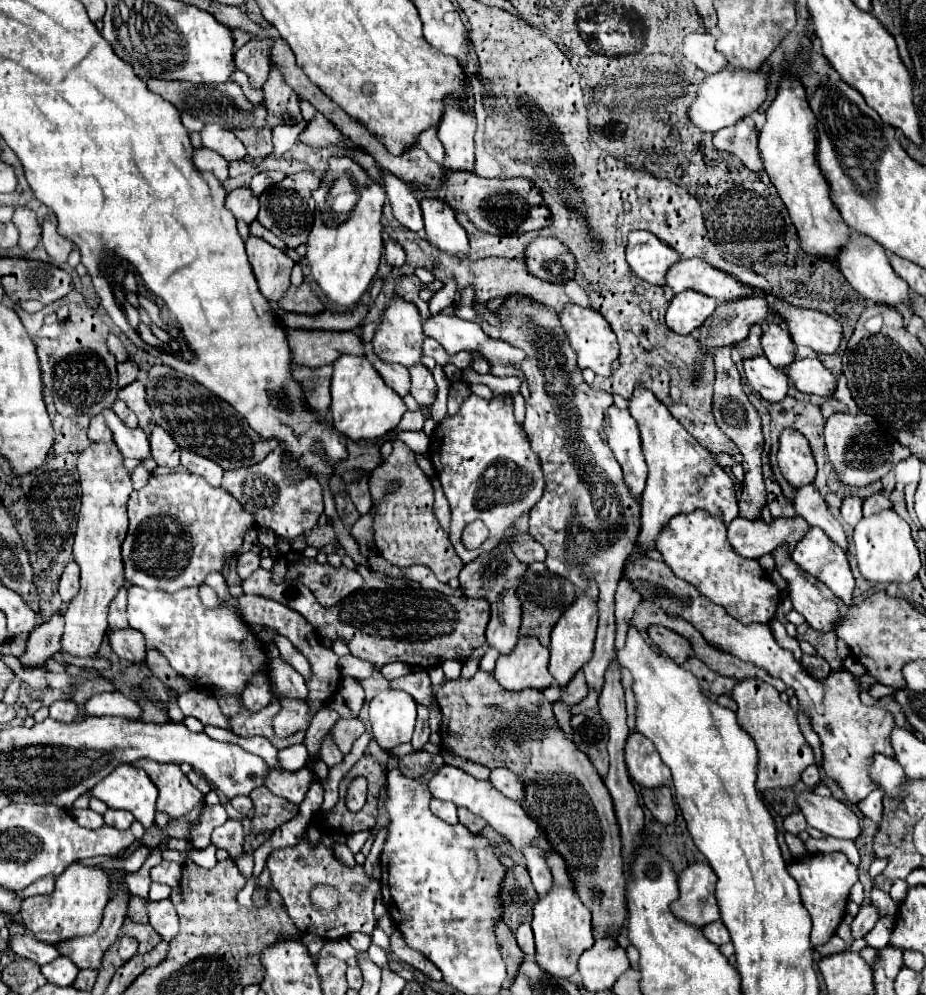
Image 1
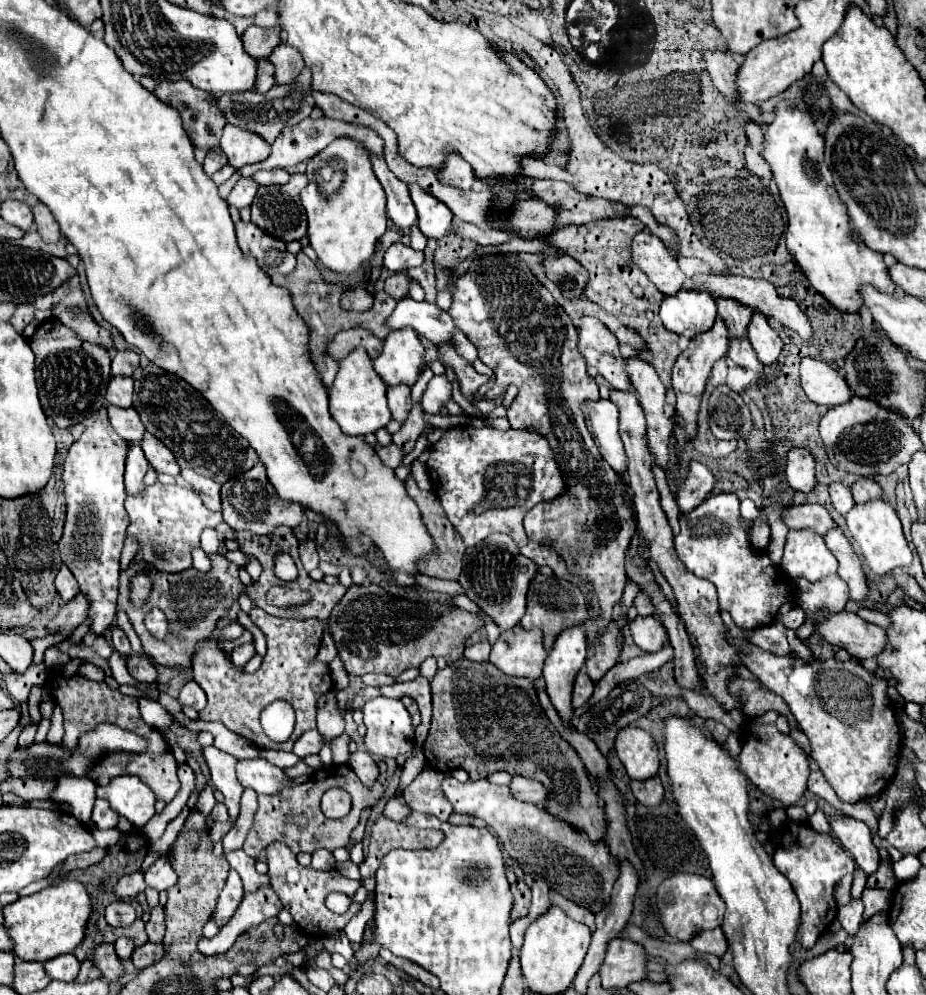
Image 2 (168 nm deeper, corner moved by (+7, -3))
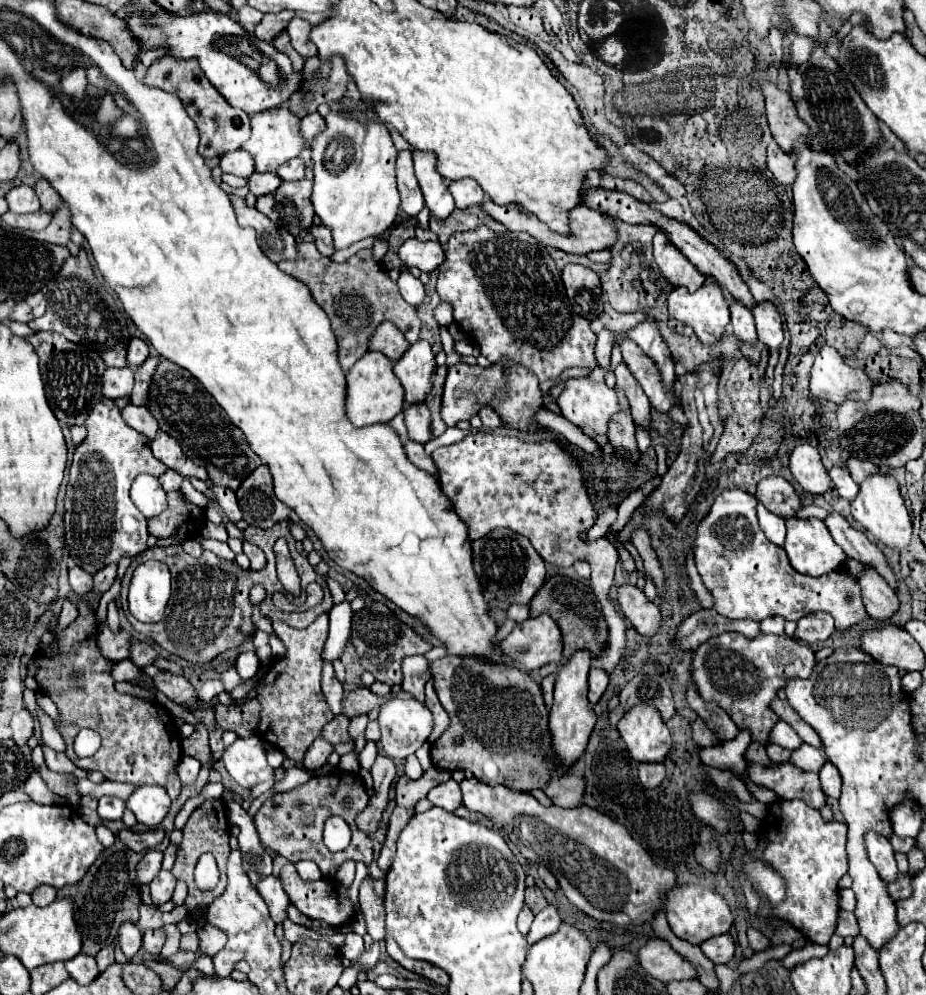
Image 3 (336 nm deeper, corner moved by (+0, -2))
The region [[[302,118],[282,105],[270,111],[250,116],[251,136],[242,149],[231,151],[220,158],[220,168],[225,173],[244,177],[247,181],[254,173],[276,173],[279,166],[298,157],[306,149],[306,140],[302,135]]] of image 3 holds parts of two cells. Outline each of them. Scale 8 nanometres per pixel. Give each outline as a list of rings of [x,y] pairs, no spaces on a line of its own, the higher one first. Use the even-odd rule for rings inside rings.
[[[285,105],[250,116],[251,136],[242,148],[250,153],[255,160],[255,172],[276,173],[279,166],[283,166],[286,161],[298,157],[306,149],[306,140],[302,135],[302,126],[300,126],[301,122],[302,118],[289,111]]]
[[[242,148],[221,156],[220,168],[225,173],[244,177],[248,181],[249,177],[255,172],[255,160],[250,153]]]

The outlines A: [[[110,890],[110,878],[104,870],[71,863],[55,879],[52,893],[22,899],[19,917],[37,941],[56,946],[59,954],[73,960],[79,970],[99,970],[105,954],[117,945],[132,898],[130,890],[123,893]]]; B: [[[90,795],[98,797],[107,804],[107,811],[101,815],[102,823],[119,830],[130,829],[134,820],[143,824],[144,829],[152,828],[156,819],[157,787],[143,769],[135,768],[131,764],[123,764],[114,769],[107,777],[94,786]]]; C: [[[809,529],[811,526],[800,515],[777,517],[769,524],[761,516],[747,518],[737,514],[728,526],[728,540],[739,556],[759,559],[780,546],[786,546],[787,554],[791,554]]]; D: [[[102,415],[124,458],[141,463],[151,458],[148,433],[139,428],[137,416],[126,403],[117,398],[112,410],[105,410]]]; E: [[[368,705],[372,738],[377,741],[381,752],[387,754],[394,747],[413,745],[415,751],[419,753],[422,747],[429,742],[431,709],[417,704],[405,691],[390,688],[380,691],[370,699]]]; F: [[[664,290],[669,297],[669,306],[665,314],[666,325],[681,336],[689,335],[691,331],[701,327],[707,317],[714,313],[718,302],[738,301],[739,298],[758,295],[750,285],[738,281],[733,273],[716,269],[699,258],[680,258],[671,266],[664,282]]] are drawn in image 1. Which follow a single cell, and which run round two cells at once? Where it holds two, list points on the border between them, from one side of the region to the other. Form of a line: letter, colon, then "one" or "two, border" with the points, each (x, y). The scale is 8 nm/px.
A: two, border (111, 893), (103, 909), (102, 919), (91, 934), (72, 937), (60, 942), (56, 946)
B: two, border (108, 808), (127, 810), (135, 819)
C: one
D: two, border (111, 410), (128, 427), (138, 428)
E: two, border (418, 704), (415, 707), (415, 726), (409, 744)
F: two, border (669, 297), (682, 290), (692, 289), (712, 296), (718, 301)

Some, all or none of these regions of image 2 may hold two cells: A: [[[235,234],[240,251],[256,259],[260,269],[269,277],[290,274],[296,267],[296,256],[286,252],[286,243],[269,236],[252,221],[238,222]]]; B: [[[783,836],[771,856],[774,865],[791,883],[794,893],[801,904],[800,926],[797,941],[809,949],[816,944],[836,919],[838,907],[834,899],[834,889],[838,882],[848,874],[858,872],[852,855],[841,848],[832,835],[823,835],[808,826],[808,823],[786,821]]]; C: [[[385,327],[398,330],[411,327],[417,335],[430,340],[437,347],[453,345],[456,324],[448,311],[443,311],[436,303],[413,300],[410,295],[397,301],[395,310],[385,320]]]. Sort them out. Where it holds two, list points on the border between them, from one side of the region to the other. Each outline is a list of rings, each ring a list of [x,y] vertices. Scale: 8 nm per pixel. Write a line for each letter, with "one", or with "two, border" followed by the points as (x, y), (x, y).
A: one
B: one
C: one

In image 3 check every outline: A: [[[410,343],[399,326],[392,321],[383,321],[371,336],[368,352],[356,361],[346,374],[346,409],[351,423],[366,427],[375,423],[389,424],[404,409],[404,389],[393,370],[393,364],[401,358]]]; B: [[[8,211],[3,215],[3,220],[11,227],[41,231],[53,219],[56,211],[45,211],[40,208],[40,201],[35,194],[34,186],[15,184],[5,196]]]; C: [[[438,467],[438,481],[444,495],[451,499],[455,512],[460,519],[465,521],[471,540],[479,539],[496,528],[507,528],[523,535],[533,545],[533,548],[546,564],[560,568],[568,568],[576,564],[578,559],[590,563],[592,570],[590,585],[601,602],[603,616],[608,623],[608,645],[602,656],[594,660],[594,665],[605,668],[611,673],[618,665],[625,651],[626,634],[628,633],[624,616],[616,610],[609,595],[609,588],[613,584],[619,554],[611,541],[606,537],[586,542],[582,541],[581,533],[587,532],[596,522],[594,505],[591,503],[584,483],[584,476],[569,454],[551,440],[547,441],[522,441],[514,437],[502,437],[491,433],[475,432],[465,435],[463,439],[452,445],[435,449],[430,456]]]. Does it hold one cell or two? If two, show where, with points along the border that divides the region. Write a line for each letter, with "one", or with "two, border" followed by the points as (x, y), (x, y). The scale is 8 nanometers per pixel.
A: two, border (368, 351), (378, 350), (394, 363)
B: two, border (40, 208), (21, 213), (8, 210)
C: one

